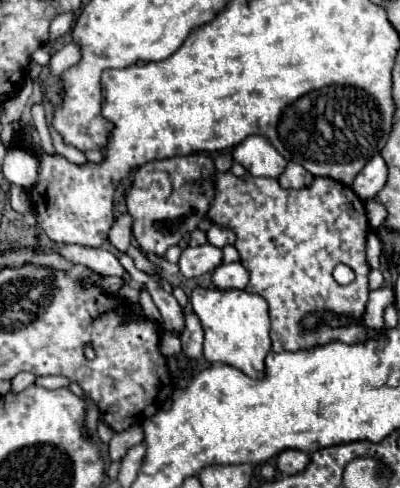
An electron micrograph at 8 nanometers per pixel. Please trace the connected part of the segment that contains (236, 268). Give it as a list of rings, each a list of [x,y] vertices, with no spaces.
[[[233,262],[231,266],[219,266],[213,272],[213,282],[217,288],[225,290],[225,288],[245,288],[249,284],[249,272],[245,270],[245,266],[241,262]]]

